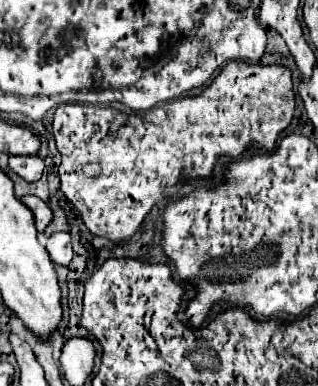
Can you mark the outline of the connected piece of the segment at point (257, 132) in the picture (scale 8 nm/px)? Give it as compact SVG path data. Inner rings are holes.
M227 62L221 74L197 96L179 98L175 102L165 102L147 112L125 114L115 108L87 106L87 104L63 104L55 110L53 136L57 150L63 156L59 166L61 192L79 210L85 226L109 240L123 240L133 236L147 212L163 198L165 186L173 186L181 180L183 158L193 150L199 152L199 136L203 138L205 170L199 176L209 176L217 154L239 156L251 142L257 142L265 150L273 150L277 136L291 124L295 110L295 94L291 72L285 66L261 66L247 62ZM83 166L99 166L99 174L83 174Z

